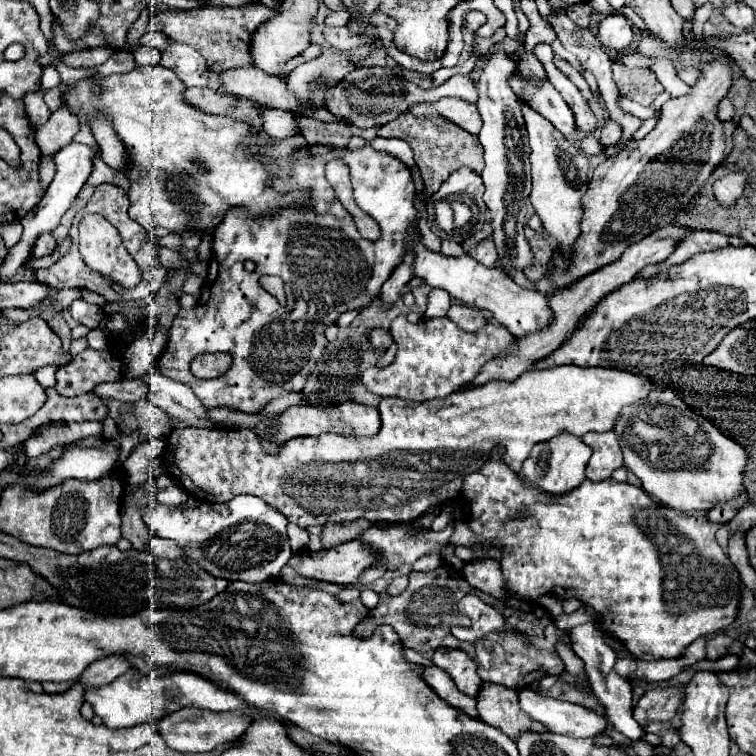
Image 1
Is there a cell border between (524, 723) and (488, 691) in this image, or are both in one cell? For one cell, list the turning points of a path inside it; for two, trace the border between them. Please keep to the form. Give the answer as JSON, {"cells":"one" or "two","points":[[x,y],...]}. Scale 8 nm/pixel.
{"cells":"one","points":[[507,725]]}

